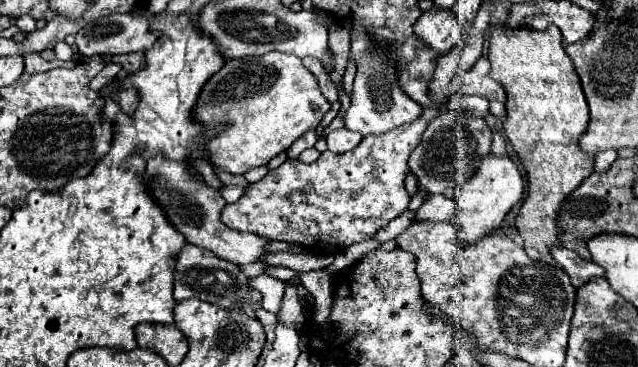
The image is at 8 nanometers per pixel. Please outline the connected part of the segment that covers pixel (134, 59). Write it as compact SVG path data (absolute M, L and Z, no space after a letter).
M127 53L127 55L115 55L115 63L119 63L127 73L135 73L137 69L145 67L145 55L143 53Z

